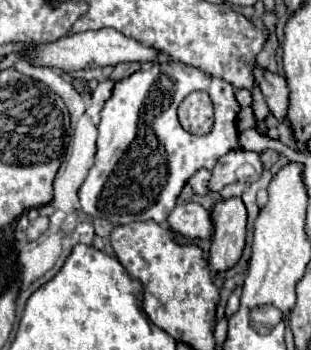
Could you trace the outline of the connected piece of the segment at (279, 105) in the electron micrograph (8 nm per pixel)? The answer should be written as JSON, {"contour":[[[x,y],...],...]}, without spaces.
{"contour":[[[259,66],[255,68],[255,80],[267,100],[267,106],[271,110],[271,114],[279,120],[289,124],[289,116],[287,116],[287,108],[289,108],[289,88],[287,88],[287,80],[279,74],[271,74],[267,70],[261,70]]]}

